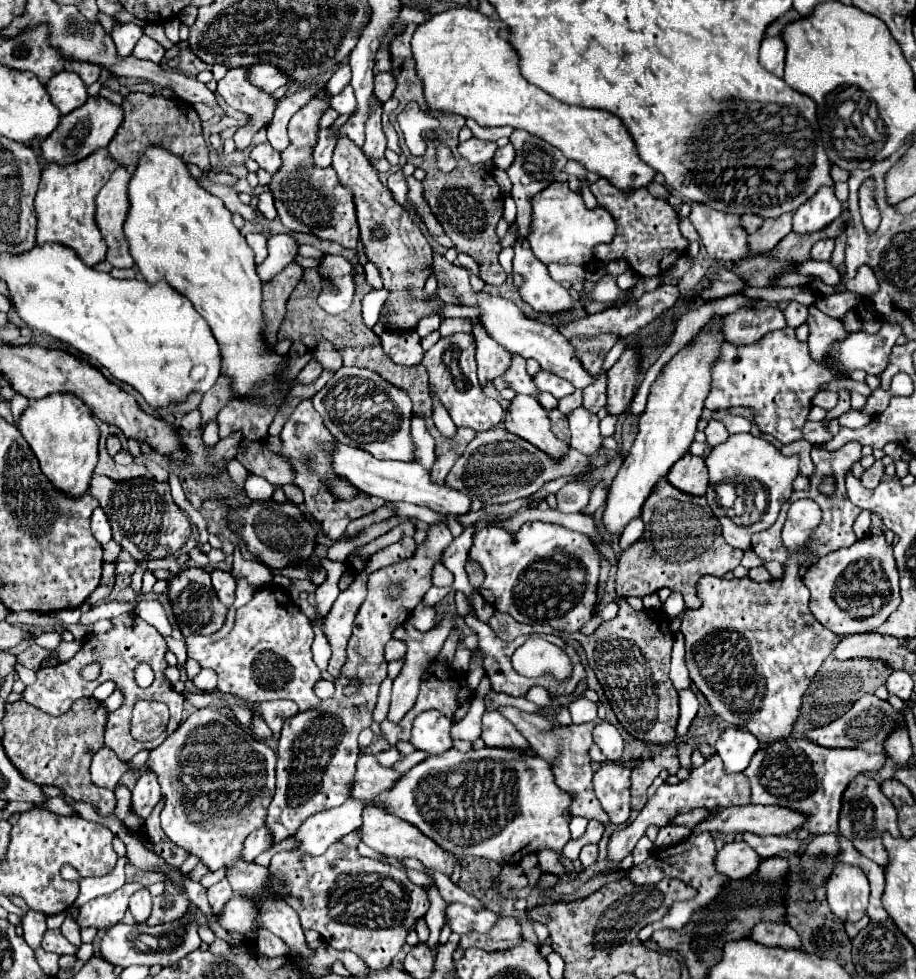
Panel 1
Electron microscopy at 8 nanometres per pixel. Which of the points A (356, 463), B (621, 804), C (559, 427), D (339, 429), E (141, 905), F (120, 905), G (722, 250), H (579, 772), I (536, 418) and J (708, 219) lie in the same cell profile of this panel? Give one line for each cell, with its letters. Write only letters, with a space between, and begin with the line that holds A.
A
B
C
D
E
F
G J
H
I

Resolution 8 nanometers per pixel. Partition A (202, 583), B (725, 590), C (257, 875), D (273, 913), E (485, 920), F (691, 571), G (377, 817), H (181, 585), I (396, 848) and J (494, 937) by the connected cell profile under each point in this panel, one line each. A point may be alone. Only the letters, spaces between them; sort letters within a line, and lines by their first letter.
A H
B
C D
E
F
G I
J

